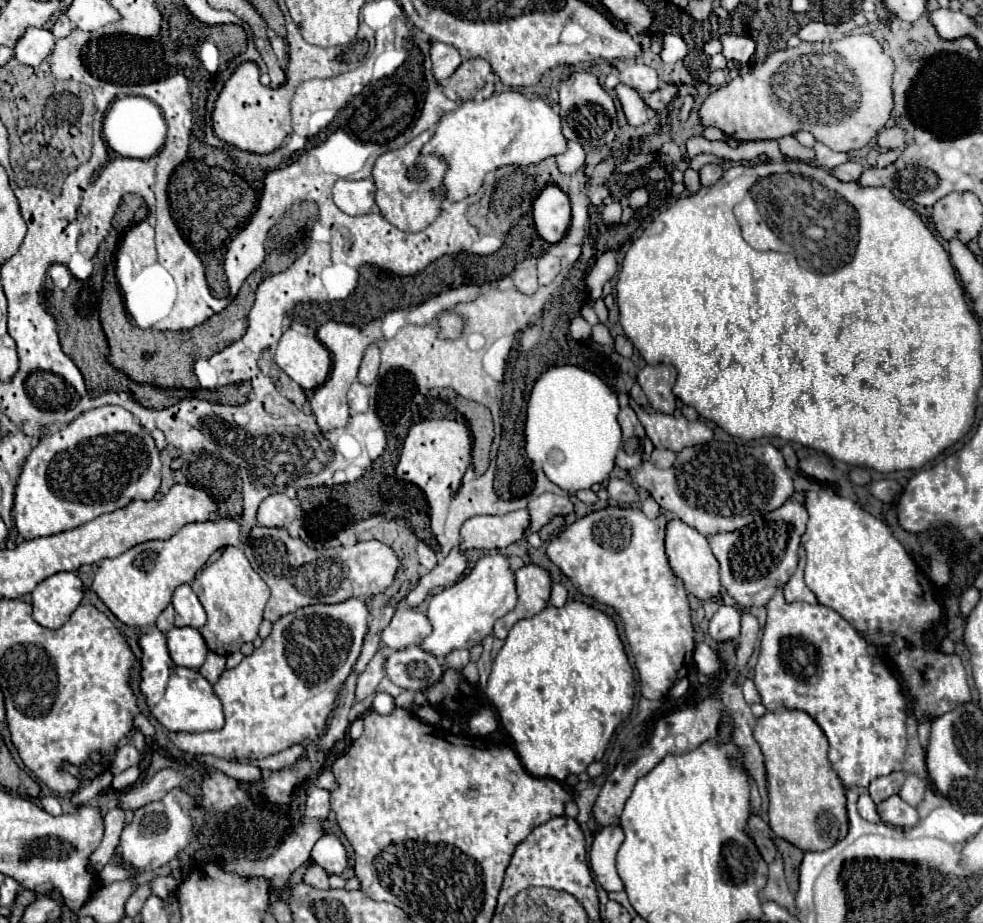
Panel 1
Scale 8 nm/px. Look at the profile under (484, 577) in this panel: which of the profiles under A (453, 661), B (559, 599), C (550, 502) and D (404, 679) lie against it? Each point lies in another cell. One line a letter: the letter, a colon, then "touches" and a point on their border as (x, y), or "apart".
A: touches (454, 650)
B: apart
C: apart
D: touches (429, 652)

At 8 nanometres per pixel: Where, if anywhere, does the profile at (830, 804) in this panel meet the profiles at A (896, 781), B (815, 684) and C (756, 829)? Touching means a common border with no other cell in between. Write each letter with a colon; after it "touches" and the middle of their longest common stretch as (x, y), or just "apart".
A: apart
B: touches (823, 732)
C: touches (769, 826)

